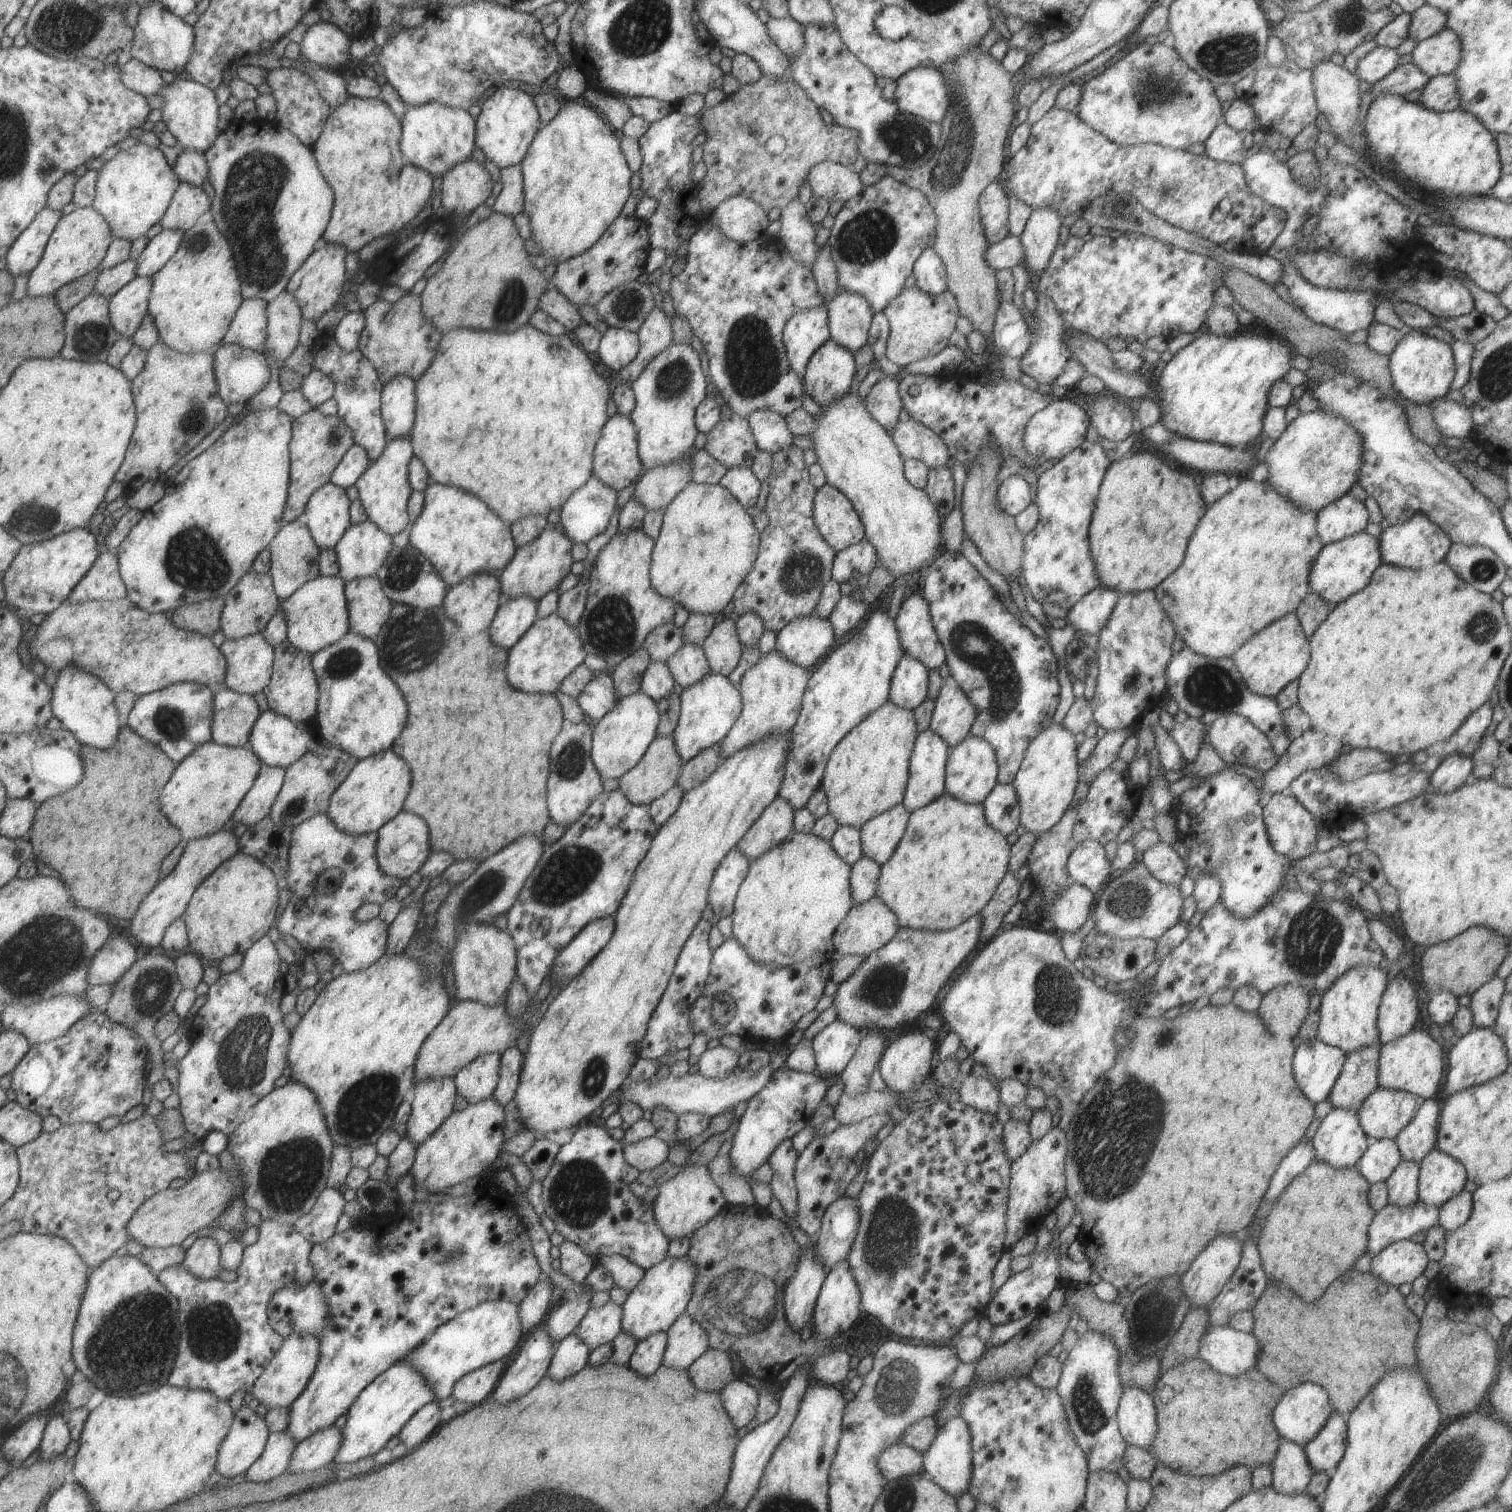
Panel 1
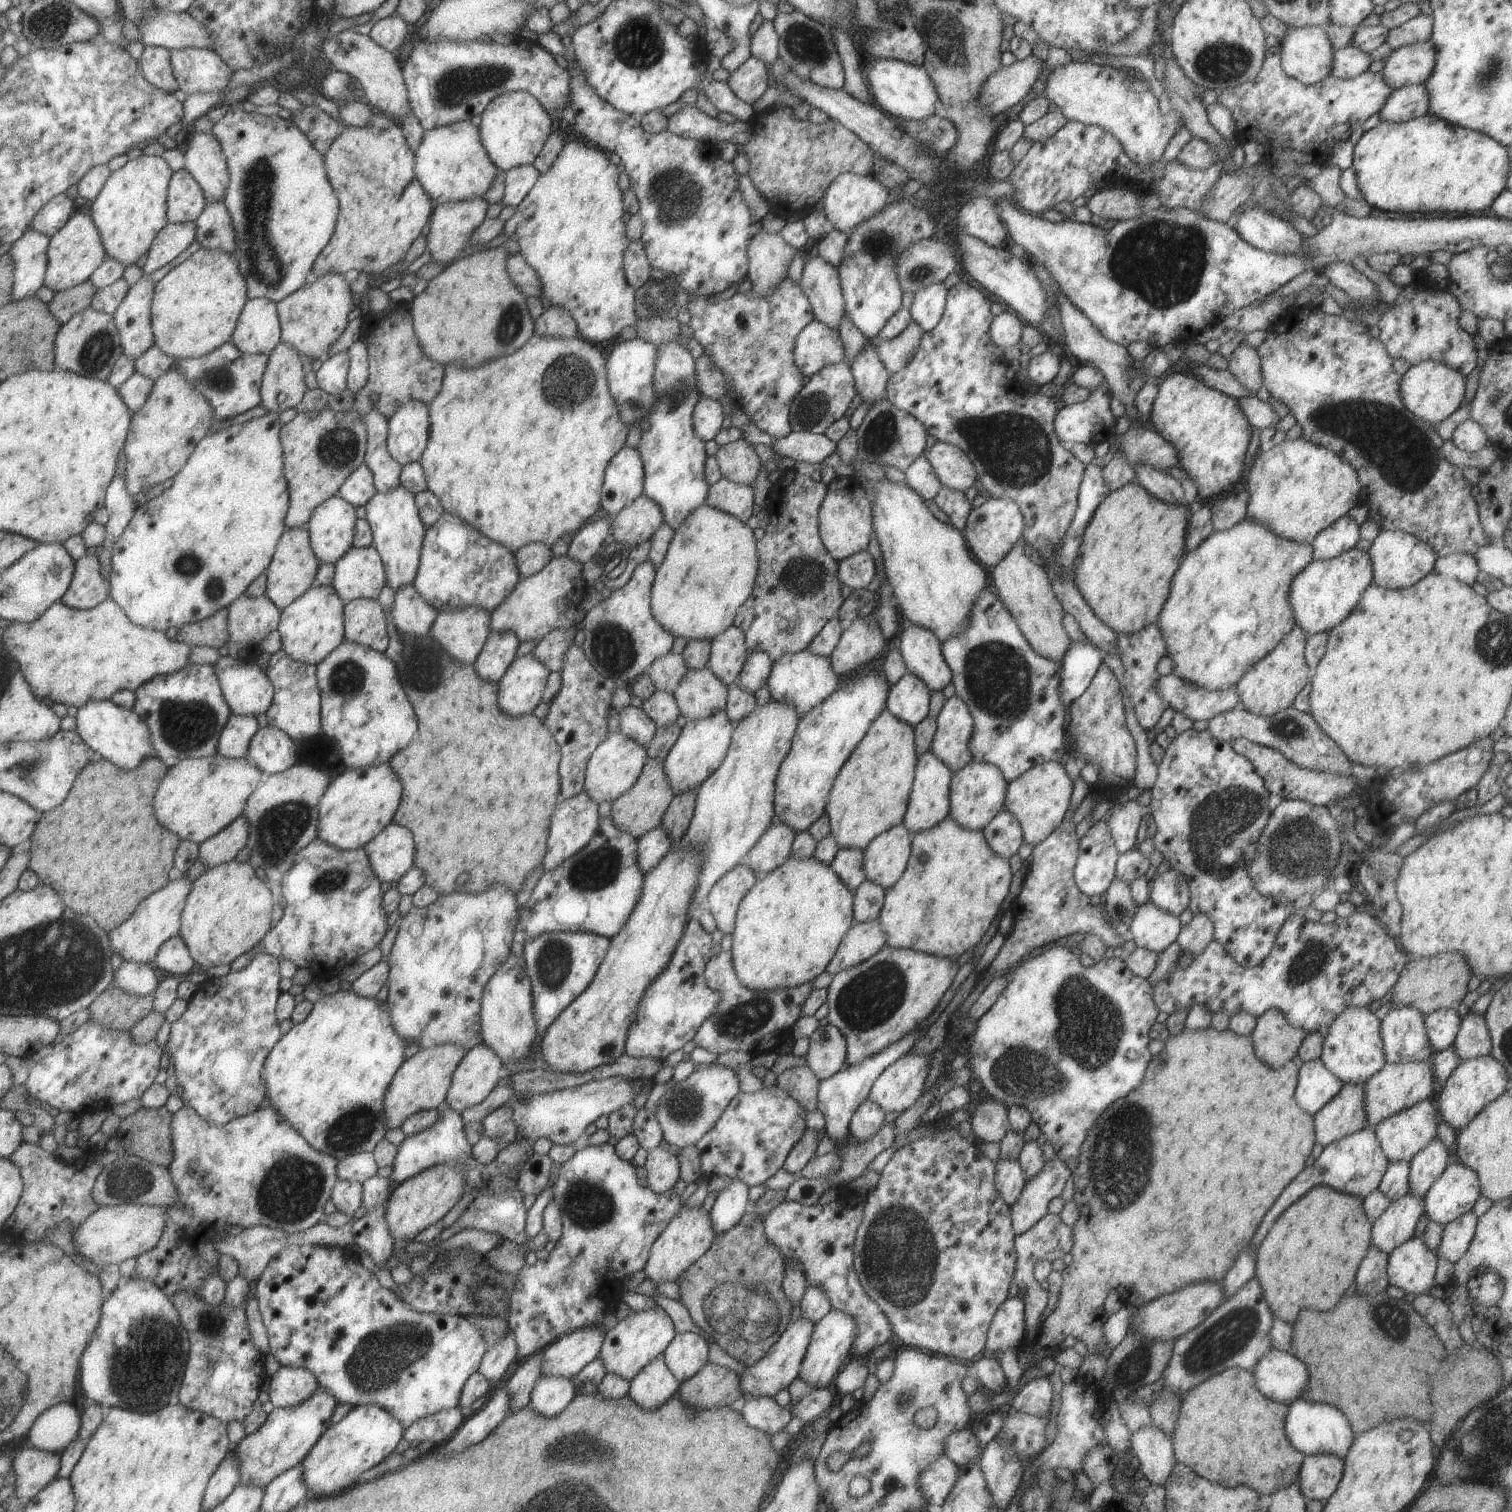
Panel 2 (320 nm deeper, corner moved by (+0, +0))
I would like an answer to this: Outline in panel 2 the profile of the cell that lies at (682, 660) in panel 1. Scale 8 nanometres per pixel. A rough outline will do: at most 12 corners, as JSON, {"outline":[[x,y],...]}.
{"outline":[[687,669],[672,695],[685,720],[723,711],[727,689]]}

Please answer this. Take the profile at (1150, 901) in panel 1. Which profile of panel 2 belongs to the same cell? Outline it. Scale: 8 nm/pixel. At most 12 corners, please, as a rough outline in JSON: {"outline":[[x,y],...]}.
{"outline":[[1151,901],[1128,924],[1136,947],[1159,954],[1176,940],[1179,917]]}

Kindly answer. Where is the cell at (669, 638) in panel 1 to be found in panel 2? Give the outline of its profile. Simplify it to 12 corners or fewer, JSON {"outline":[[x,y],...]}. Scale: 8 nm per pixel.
{"outline":[[669,651],[648,666],[655,690],[672,694],[687,669]]}

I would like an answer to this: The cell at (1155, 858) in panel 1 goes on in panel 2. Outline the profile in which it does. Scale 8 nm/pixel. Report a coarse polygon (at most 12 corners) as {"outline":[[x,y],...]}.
{"outline":[[1169,868],[1151,880],[1149,901],[1179,916],[1190,901],[1183,875]]}

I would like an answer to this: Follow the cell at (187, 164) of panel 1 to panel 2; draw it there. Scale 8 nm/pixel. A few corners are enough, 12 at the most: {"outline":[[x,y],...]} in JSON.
{"outline":[[225,201],[206,203],[198,242],[233,254],[234,220]]}

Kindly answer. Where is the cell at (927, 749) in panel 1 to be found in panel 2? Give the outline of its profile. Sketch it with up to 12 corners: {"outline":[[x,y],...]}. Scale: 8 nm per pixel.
{"outline":[[918,756],[901,822],[911,834],[948,817],[950,770]]}

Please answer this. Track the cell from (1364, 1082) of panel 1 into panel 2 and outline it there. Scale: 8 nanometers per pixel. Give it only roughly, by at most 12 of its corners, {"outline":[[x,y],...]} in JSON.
{"outline":[[1344,1084],[1313,1116],[1322,1147],[1366,1126],[1364,1085]]}

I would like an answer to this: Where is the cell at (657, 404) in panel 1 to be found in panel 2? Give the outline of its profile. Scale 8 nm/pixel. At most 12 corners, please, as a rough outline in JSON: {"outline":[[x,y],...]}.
{"outline":[[695,383],[656,392],[642,495],[677,529],[708,493]]}

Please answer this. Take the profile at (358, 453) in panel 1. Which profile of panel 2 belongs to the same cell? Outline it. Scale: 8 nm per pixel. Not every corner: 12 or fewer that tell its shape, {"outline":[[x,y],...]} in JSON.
{"outline":[[363,462],[346,476],[336,496],[356,508],[375,494]]}

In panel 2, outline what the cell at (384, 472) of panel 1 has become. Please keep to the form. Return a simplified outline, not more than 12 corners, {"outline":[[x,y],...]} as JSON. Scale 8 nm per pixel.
{"outline":[[401,486],[364,505],[394,592],[415,579],[426,528]]}

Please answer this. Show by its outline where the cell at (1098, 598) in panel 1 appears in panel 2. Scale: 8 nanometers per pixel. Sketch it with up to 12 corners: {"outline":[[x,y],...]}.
{"outline":[[1086,638],[1071,641],[1061,660],[1058,697],[1085,692],[1103,653]]}

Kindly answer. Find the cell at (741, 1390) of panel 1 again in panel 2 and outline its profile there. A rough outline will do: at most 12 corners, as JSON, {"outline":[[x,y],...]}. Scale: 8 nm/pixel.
{"outline":[[745,1397],[745,1422],[768,1435],[785,1430],[790,1408]]}

